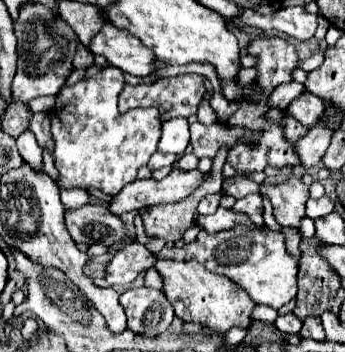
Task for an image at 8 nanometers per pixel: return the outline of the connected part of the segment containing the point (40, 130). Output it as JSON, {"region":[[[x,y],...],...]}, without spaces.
{"region":[[[33,113],[31,123],[29,123],[29,131],[35,133],[37,143],[41,145],[41,149],[53,151],[53,137],[51,137],[49,127],[51,127],[51,123],[49,123],[47,113]]]}

